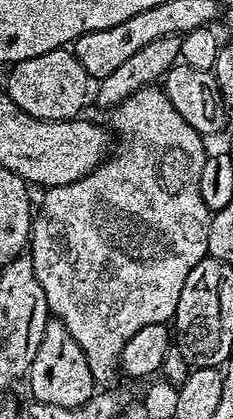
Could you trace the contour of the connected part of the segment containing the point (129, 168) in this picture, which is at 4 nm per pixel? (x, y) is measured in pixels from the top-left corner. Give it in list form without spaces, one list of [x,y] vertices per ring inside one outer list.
[[[160,86],[144,87],[139,89],[139,93],[131,93],[127,101],[112,108],[110,115],[113,116],[110,117],[108,126],[112,128],[115,135],[117,130],[117,135],[121,138],[118,143],[116,140],[115,153],[110,154],[104,163],[98,165],[91,173],[84,175],[79,181],[48,188],[44,192],[45,200],[39,203],[31,236],[31,258],[35,265],[35,275],[39,277],[39,285],[43,285],[43,293],[47,297],[49,314],[63,325],[67,325],[67,331],[71,333],[71,337],[79,341],[79,349],[83,349],[83,357],[87,357],[87,365],[91,369],[93,378],[101,385],[112,384],[114,382],[112,379],[119,375],[123,347],[127,345],[127,341],[131,341],[131,337],[135,337],[135,333],[139,333],[139,329],[156,323],[168,324],[176,315],[179,293],[183,293],[183,281],[187,281],[187,273],[191,273],[191,269],[199,265],[199,261],[209,254],[207,229],[211,214],[207,205],[203,205],[203,196],[199,193],[199,177],[203,173],[203,165],[207,158],[206,140],[198,131],[191,129],[191,125],[187,125],[187,121],[183,121],[179,113],[175,113],[175,105],[171,105],[171,101]]]

